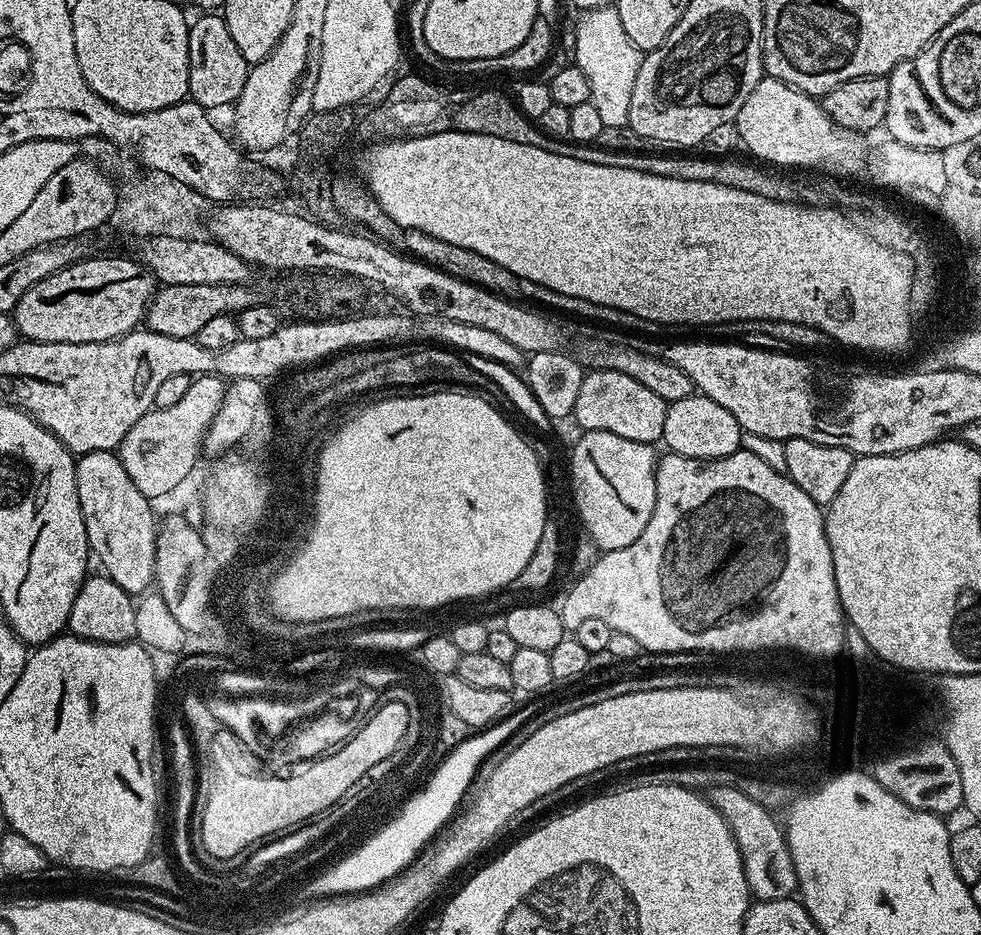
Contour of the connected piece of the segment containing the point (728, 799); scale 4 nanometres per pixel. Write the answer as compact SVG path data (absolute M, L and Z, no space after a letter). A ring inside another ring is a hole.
M719 784L713 787L710 792L712 805L722 814L722 818L730 826L734 838L738 842L738 850L742 854L742 866L746 874L748 891L757 901L786 899L795 897L798 889L796 887L796 871L794 870L794 858L790 858L788 840L784 837L784 830L781 821L771 811L764 808L755 800L748 798L745 793L737 788L731 788L726 784Z

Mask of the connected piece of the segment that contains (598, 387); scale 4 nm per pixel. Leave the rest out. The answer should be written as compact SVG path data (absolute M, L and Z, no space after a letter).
M597 368L585 375L572 416L584 432L609 432L618 434L618 438L630 438L630 442L655 445L662 437L668 406L665 400L658 398L658 394L642 386L638 378L630 378L630 374L618 370Z

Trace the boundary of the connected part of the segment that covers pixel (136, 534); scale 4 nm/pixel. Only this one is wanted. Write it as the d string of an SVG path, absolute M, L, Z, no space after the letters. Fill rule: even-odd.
M90 451L83 453L77 460L75 466L75 481L78 489L79 505L82 508L83 522L86 525L86 534L91 553L100 560L103 568L103 573L107 575L118 586L122 587L122 590L126 590L128 595L140 596L143 595L152 585L155 579L156 572L156 533L158 520L154 518L154 512L150 506L152 504L151 499L144 494L136 485L134 485L133 479L126 473L125 467L120 462L119 455L115 451Z

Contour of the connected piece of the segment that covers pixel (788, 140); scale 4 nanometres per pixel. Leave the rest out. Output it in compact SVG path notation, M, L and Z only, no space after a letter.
M760 80L758 86L750 90L750 98L742 102L742 110L738 110L734 123L740 135L740 144L748 147L757 161L768 166L779 166L784 170L841 168L848 172L858 167L864 156L861 137L857 133L835 124L824 113L819 99L780 80Z

